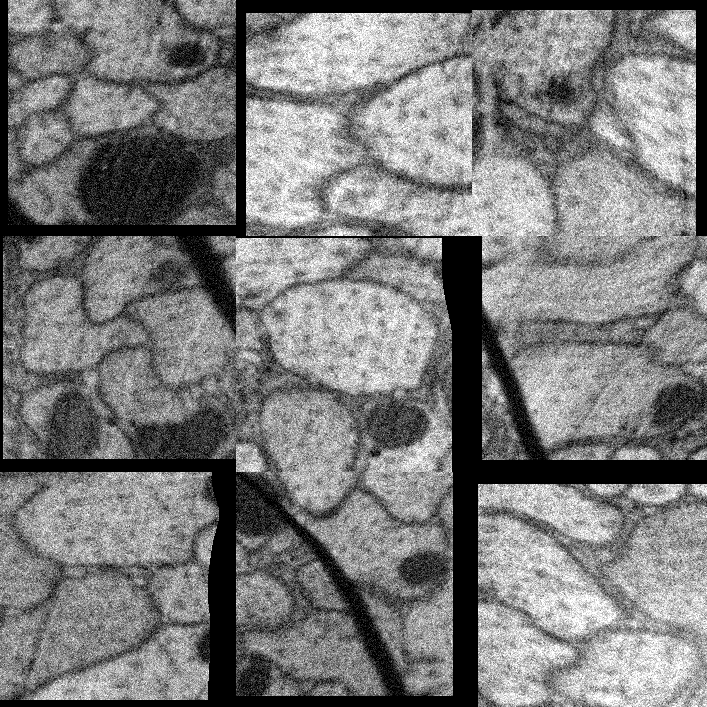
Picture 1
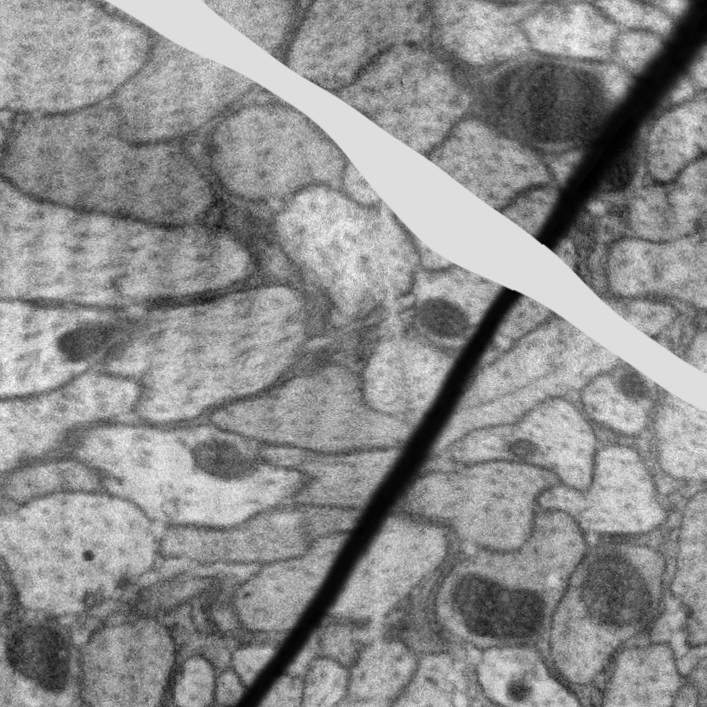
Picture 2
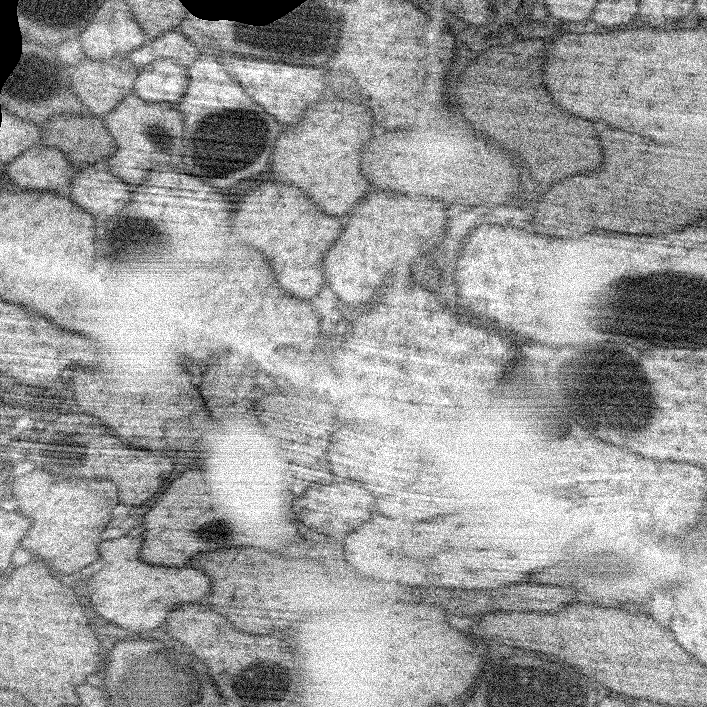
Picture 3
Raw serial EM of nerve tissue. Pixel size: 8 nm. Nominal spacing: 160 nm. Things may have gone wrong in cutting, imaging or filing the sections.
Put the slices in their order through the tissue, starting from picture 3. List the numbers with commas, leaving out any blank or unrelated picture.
3, 2, 1

